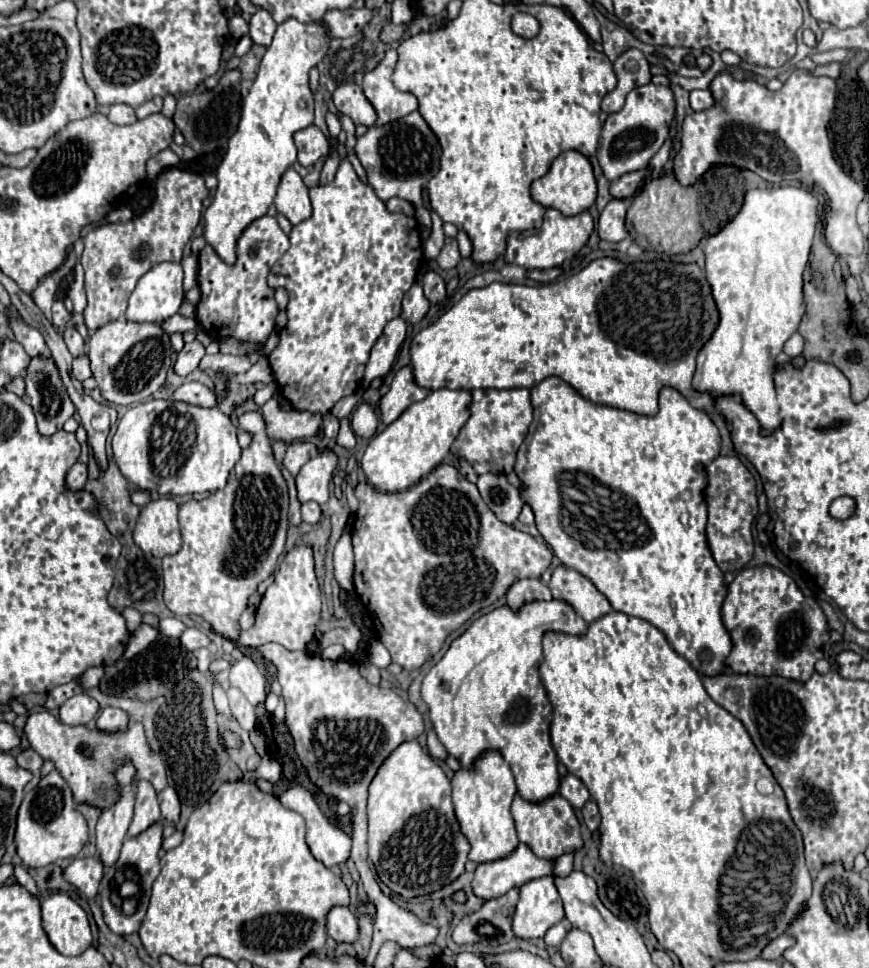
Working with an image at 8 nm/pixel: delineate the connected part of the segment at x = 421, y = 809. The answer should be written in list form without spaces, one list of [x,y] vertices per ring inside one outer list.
[[[418,741],[400,743],[380,765],[368,787],[368,859],[374,863],[380,881],[404,899],[434,893],[464,871],[468,851],[470,843],[458,827],[450,801],[450,779]]]

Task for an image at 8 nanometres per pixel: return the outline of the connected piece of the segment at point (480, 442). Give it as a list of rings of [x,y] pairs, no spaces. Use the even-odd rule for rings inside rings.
[[[476,389],[472,391],[470,419],[462,427],[452,445],[454,455],[468,459],[478,475],[482,473],[510,473],[516,463],[518,447],[522,445],[532,423],[532,403],[528,389]]]

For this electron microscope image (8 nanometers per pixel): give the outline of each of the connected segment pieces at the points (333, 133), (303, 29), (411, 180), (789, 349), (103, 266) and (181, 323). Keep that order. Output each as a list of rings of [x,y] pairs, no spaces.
[[[328,112],[326,115],[326,123],[329,131],[329,138],[337,141],[338,135],[342,130],[341,122],[335,114]]]
[[[288,17],[278,25],[272,45],[260,61],[258,75],[242,105],[238,129],[216,171],[218,189],[204,213],[204,237],[226,263],[234,263],[236,239],[254,219],[268,211],[280,177],[296,161],[292,135],[314,121],[314,97],[308,87],[308,73],[324,59],[328,47],[330,33],[324,21],[300,23]]]
[[[412,111],[406,117],[400,117],[386,125],[372,125],[362,137],[356,141],[356,157],[360,159],[362,167],[368,173],[368,181],[374,187],[376,195],[382,201],[388,201],[390,197],[400,197],[416,205],[418,221],[426,229],[432,227],[430,211],[422,207],[422,189],[426,187],[428,179],[436,175],[438,163],[440,163],[440,143],[436,135],[432,137],[430,127],[424,123],[418,111]]]
[[[794,333],[794,335],[786,341],[786,345],[784,345],[784,353],[788,353],[790,357],[800,355],[802,349],[804,349],[804,337],[802,337],[800,333]]]
[[[172,167],[158,175],[155,188],[156,201],[152,209],[126,223],[104,223],[84,237],[84,253],[80,263],[84,267],[88,293],[88,305],[84,309],[88,329],[98,329],[104,323],[122,317],[138,279],[154,265],[182,259],[184,247],[200,221],[202,201],[208,197],[208,187],[203,176]]]
[[[176,313],[176,315],[168,317],[166,321],[162,321],[162,323],[160,323],[160,327],[162,327],[168,335],[174,335],[174,333],[184,335],[184,333],[186,333],[186,323],[194,323],[194,319],[192,319],[192,317],[184,317],[184,315]]]

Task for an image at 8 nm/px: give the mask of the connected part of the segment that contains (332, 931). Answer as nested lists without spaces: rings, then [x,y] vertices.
[[[334,907],[328,913],[328,935],[336,943],[356,943],[360,937],[360,925],[356,915],[348,907]]]

